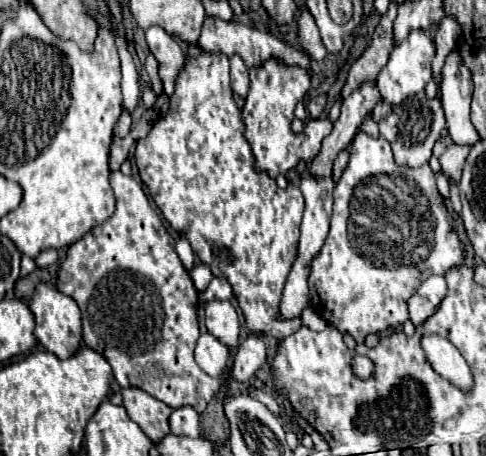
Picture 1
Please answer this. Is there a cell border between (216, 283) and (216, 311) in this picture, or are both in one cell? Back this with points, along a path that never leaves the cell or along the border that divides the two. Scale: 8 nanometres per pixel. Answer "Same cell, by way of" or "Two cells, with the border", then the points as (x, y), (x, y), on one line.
Two cells, with the border (204, 305), (207, 302), (213, 301), (214, 299), (216, 299), (216, 301), (231, 300)

